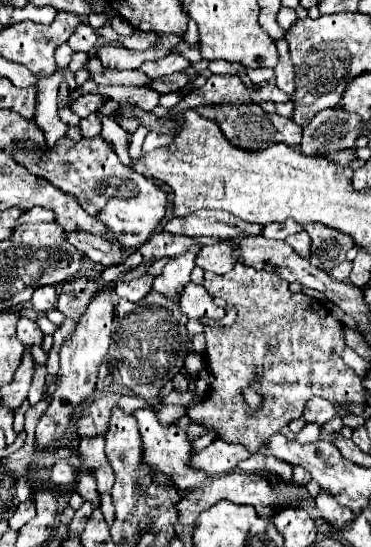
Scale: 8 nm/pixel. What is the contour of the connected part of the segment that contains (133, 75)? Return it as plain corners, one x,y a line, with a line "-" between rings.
91,57
85,63
85,69
89,71
89,77
97,85
143,85
143,83
149,83
149,77
145,77
139,69
135,69
135,71
109,71
107,67
101,67
101,63
97,63
97,57

